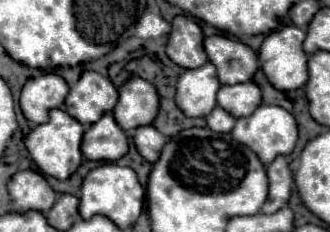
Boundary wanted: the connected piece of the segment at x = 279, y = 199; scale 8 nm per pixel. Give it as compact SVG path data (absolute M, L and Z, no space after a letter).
M278 156L266 170L270 180L270 192L268 192L266 204L262 206L262 212L274 214L276 210L288 204L288 198L292 192L292 170L288 168L288 162L284 156Z

